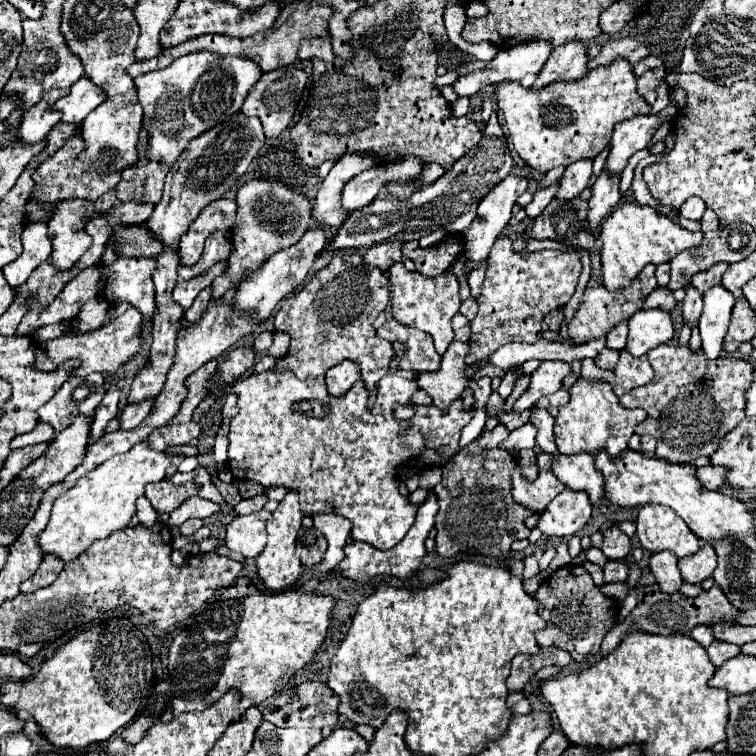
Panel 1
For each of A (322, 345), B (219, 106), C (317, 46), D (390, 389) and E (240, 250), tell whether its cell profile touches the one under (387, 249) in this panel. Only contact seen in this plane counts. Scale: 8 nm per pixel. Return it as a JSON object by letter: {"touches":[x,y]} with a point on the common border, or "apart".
{"A":{"touches":[372,265]},"B":"apart","C":"apart","D":"apart","E":"apart"}

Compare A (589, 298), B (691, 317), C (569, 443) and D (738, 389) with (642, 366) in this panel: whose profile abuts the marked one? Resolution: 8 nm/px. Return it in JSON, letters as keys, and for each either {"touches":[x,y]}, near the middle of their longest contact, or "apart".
{"A":"apart","B":"apart","C":{"touches":[613,390]},"D":{"touches":[646,383]}}

